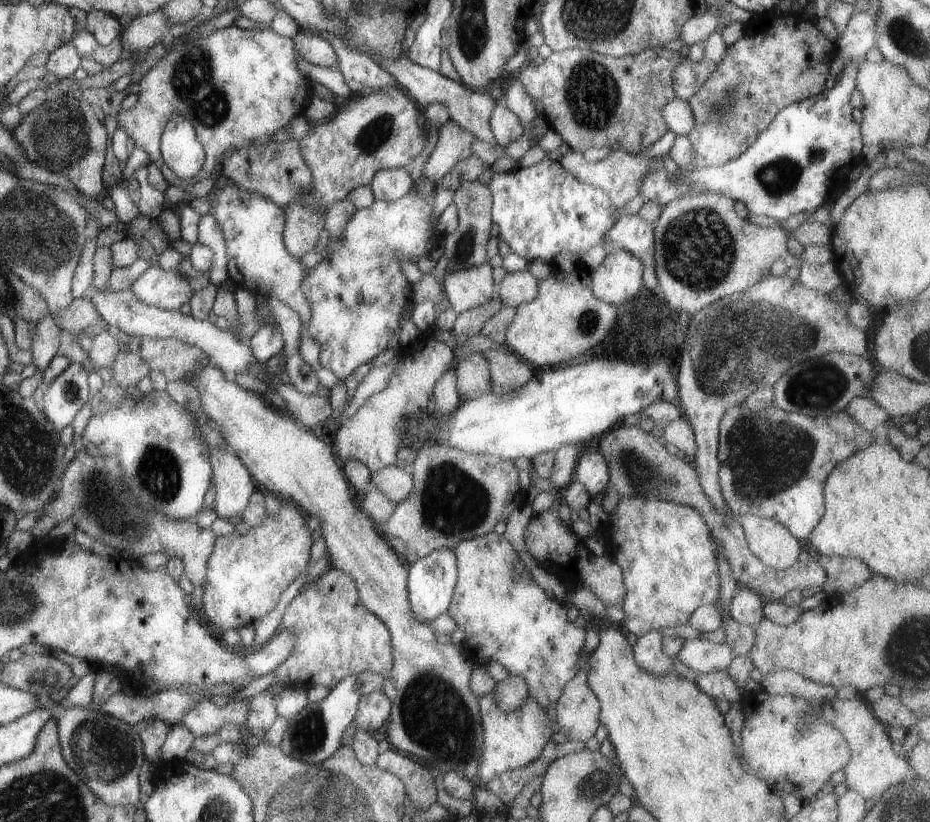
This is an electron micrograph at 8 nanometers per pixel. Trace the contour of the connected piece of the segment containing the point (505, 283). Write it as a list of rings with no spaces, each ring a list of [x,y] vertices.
[[[527,269],[507,273],[495,286],[495,296],[503,307],[519,306],[534,299],[538,293],[538,280]]]

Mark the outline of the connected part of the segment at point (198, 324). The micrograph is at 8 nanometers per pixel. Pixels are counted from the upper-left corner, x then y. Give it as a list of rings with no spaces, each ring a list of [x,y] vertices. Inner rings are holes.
[[[107,289],[98,290],[89,296],[89,300],[96,308],[102,324],[117,327],[128,337],[174,338],[191,346],[195,345],[203,351],[214,367],[223,371],[227,376],[231,377],[237,372],[246,370],[246,366],[253,359],[248,345],[239,342],[229,330],[217,328],[216,325],[210,324],[206,317],[199,320],[194,319],[190,314],[181,314],[179,309],[158,309],[144,305],[135,298],[130,289],[117,292],[109,292]]]

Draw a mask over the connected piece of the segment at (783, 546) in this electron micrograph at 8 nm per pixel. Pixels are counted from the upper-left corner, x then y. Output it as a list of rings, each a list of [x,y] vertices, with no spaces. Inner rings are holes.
[[[737,515],[735,518],[742,526],[751,554],[765,566],[784,569],[797,561],[804,545],[785,526],[755,515]]]

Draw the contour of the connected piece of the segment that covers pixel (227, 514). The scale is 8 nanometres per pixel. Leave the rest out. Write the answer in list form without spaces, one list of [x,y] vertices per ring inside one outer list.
[[[208,446],[208,456],[212,470],[211,483],[215,488],[213,512],[217,517],[233,522],[239,519],[254,492],[251,476],[228,448],[219,450]]]

